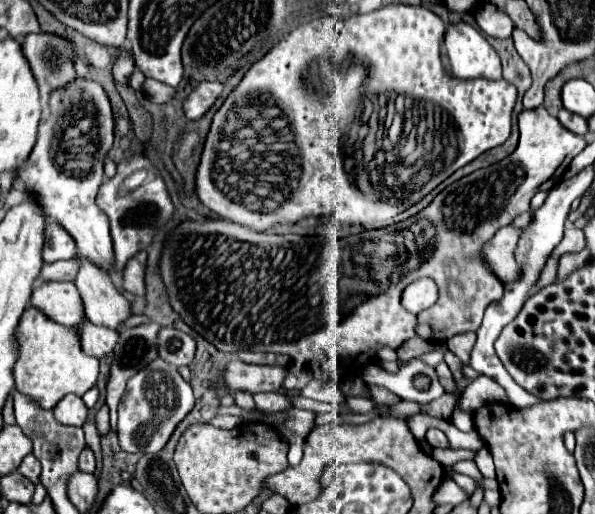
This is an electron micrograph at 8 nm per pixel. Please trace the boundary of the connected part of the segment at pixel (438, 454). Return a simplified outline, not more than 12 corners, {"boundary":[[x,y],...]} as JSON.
{"boundary":[[434,449],[432,457],[450,467],[462,459],[474,459],[476,451]]}

